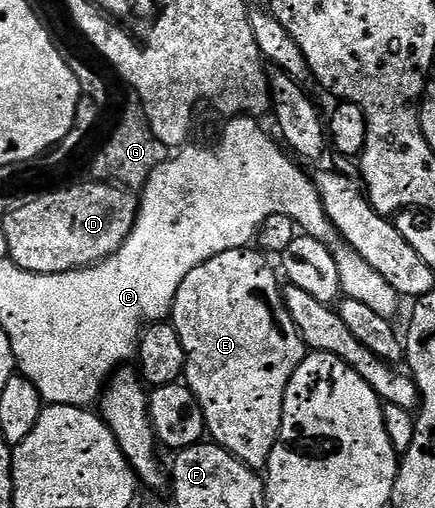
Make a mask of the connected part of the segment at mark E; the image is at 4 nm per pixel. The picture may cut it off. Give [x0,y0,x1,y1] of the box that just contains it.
[170,248,306,472]

